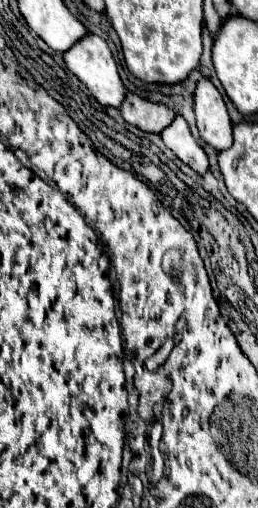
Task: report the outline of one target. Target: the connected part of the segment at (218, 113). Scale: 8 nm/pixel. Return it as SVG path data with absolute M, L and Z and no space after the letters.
M201 78L195 88L195 118L201 138L217 152L231 148L231 118L227 106L211 80Z

